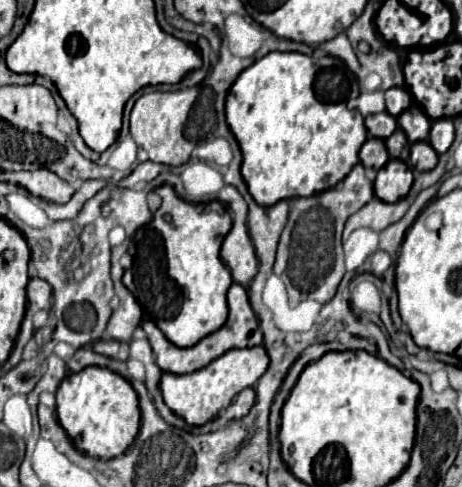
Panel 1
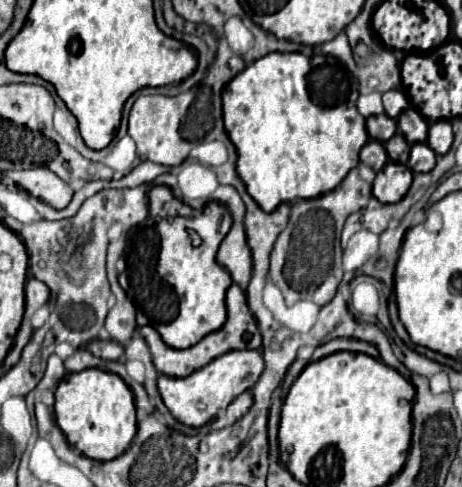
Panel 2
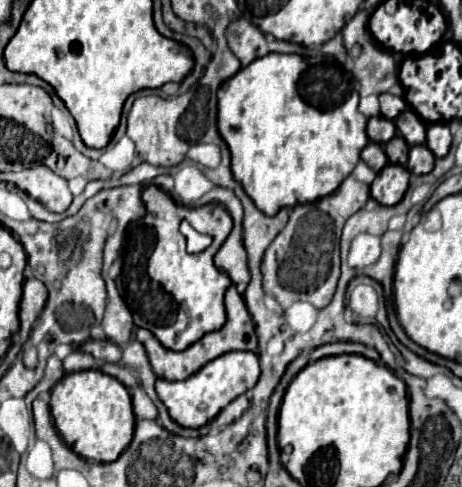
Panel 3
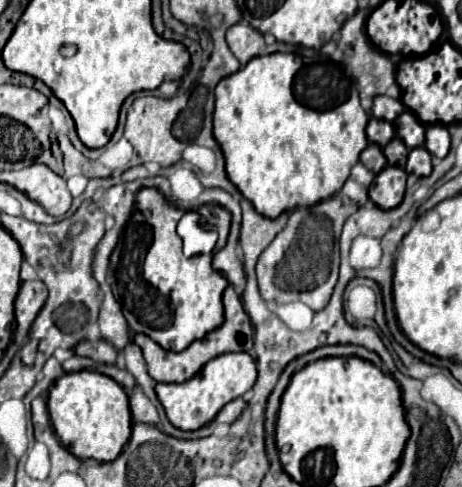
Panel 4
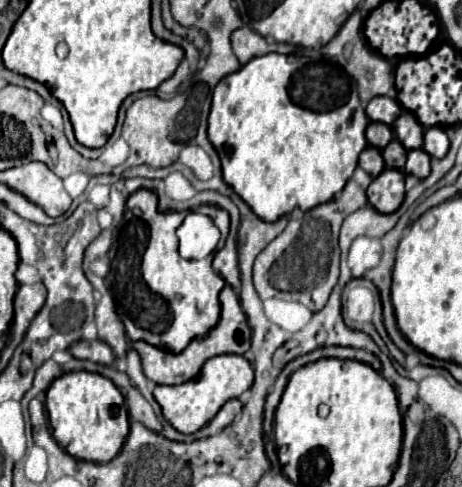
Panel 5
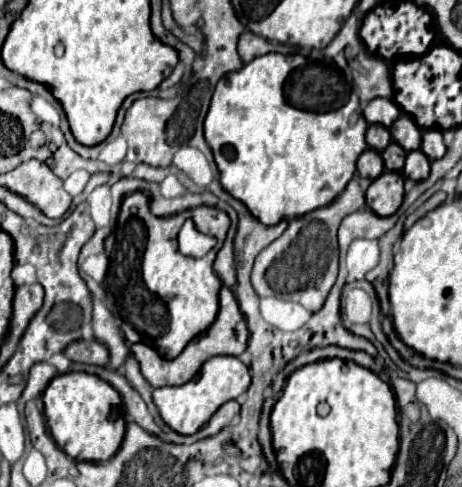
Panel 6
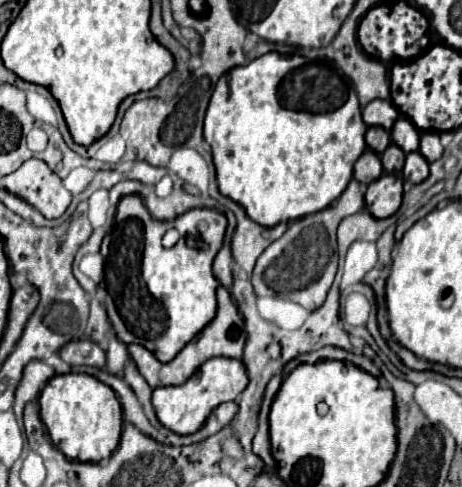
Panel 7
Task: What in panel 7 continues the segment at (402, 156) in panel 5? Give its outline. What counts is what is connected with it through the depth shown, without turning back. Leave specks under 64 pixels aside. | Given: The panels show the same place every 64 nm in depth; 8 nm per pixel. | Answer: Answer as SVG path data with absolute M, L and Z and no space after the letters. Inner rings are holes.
M390 144L380 158L382 158L382 166L384 166L386 172L400 174L402 166L404 166L404 160L406 160L406 154L396 144Z

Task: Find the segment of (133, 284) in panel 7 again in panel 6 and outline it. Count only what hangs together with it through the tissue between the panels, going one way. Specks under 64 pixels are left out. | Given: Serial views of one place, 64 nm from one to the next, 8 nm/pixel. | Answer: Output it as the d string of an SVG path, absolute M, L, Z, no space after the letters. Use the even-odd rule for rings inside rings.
M144 192L126 196L118 224L106 240L110 268L104 282L118 308L126 340L130 344L144 342L158 348L164 358L176 358L194 336L206 332L216 320L222 280L212 270L212 262L226 238L230 218L224 210L214 206L198 206L168 218L160 218L150 212L148 204L150 200ZM186 218L194 218L204 234L218 240L216 248L204 258L186 258L178 252L176 234Z

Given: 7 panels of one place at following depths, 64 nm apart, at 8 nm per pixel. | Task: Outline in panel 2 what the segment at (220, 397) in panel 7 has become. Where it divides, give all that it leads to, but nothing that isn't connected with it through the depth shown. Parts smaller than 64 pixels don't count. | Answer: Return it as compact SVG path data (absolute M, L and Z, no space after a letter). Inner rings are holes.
M232 350L218 356L216 360L212 360L210 364L192 372L186 378L172 378L162 374L158 378L158 390L166 408L172 412L176 420L180 420L186 426L200 428L206 422L210 422L220 408L226 408L244 390L250 390L260 378L262 370L264 360L260 350Z

